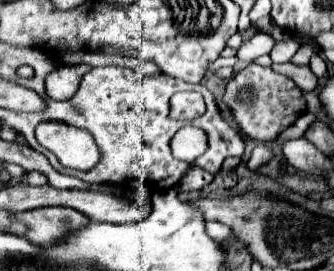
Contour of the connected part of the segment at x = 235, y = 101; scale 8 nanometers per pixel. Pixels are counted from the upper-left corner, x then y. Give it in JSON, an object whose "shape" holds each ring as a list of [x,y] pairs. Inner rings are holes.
{"shape":[[[249,64],[241,72],[237,72],[235,78],[227,84],[227,92],[223,100],[233,110],[235,122],[241,126],[241,130],[251,138],[263,140],[263,142],[275,140],[285,128],[289,128],[307,110],[307,102],[291,78],[281,76],[271,68],[263,68],[259,64]],[[245,86],[251,90],[251,96],[253,96],[251,102],[239,100],[239,92]]]}

